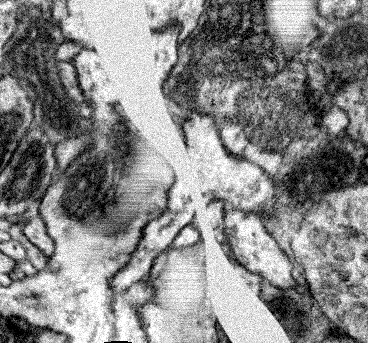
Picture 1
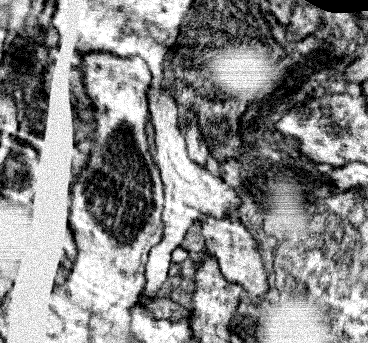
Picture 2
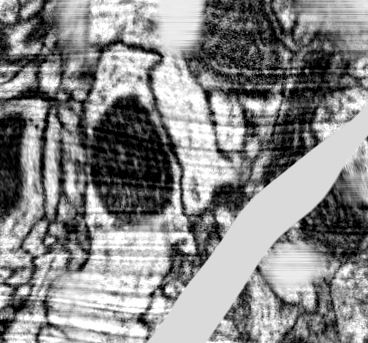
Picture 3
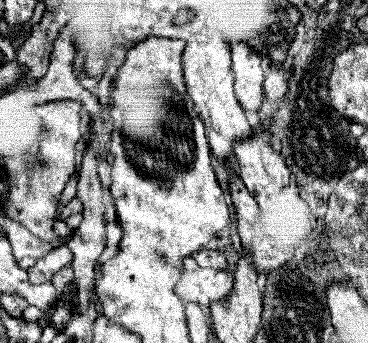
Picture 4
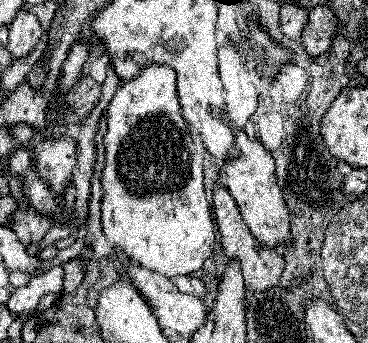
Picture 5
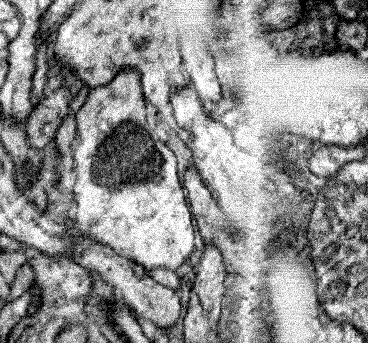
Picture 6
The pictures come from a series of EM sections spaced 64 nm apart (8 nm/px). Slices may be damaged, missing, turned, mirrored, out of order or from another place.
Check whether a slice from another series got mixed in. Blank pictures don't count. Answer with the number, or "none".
none

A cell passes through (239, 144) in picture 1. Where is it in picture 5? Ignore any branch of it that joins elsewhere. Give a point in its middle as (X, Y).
(241, 96)

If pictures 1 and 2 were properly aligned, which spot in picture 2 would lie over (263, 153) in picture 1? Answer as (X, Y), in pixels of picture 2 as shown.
(225, 172)

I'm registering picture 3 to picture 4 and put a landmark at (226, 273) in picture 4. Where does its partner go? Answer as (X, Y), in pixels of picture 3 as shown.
(231, 336)

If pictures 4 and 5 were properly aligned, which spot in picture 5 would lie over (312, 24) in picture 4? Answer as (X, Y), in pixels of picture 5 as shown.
(315, 62)

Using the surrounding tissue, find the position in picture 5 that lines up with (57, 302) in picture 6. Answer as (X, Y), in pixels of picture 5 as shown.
(71, 294)

